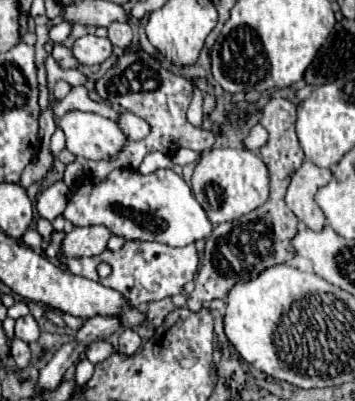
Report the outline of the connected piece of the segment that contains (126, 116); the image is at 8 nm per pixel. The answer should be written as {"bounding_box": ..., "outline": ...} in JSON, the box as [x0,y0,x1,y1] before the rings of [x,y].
{"bounding_box":[116,110,150,140],"outline":[[[120,110],[120,112],[118,112],[116,124],[120,126],[122,134],[124,134],[126,138],[130,138],[130,140],[140,140],[140,138],[144,138],[144,136],[150,132],[150,128],[146,126],[146,122],[142,122],[142,118],[130,114],[128,110]]]}

